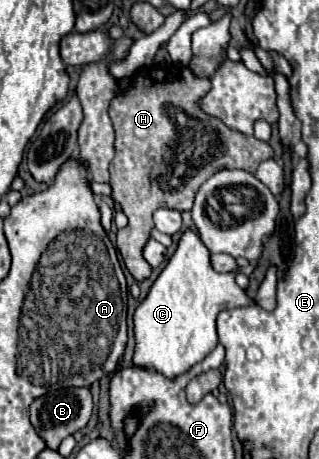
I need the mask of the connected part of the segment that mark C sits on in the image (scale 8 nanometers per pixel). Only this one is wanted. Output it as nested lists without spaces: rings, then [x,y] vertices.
[[[193,227],[185,229],[173,257],[135,311],[133,363],[153,367],[173,379],[213,351],[217,345],[215,317],[219,311],[253,303],[255,301],[235,283],[235,275],[221,275],[213,269],[211,253],[199,233]]]

